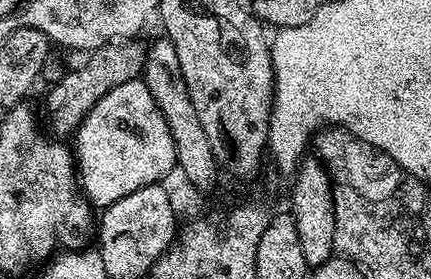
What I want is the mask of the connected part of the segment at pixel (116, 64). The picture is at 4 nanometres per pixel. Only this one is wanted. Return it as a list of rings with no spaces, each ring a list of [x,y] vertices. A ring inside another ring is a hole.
[[[116,42],[92,49],[79,70],[71,70],[61,77],[45,96],[46,118],[54,135],[67,138],[74,135],[84,116],[115,86],[136,79],[143,69],[146,47],[139,42]]]

